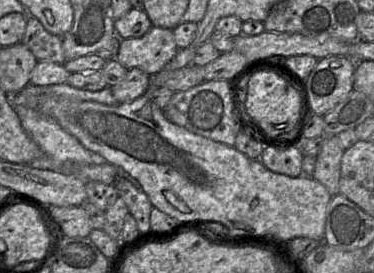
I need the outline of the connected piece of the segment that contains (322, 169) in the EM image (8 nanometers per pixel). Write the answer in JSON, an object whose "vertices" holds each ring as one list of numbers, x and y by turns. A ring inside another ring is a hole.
{"vertices":[[338,135,326,136,316,157,312,178,323,184,332,196,340,193,341,160,344,152]]}

